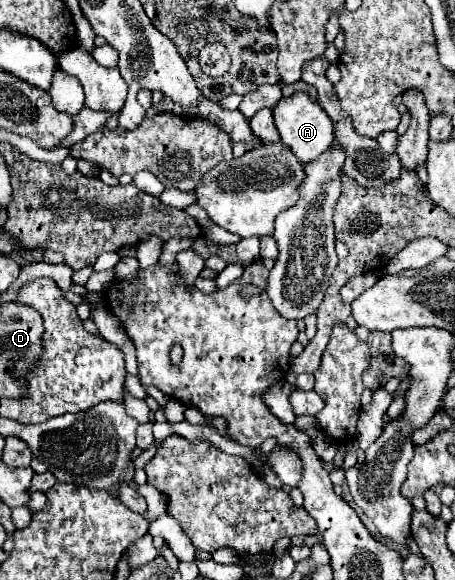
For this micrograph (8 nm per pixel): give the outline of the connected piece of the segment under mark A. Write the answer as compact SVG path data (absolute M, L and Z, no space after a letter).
M298 92L298 94L292 94L290 98L282 98L274 106L274 122L276 122L276 128L280 132L282 144L286 144L302 164L316 160L322 152L332 148L332 142L334 142L332 120L316 102L312 102L308 98L308 94Z

